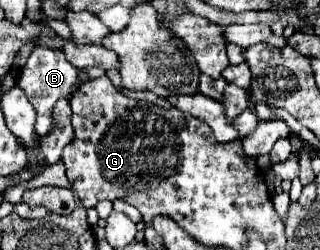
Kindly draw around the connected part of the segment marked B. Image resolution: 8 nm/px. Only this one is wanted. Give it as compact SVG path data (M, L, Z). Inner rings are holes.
M37 45L31 53L31 57L27 59L25 67L21 69L19 73L19 79L17 79L17 87L25 91L29 103L35 107L37 111L37 125L35 125L35 131L39 137L47 135L53 125L55 125L55 119L53 119L53 107L59 99L71 99L73 93L83 85L83 81L79 79L79 69L75 69L67 59L65 59L65 51L63 49L51 49L51 47L45 47L45 45Z

